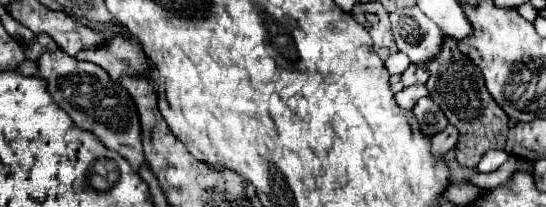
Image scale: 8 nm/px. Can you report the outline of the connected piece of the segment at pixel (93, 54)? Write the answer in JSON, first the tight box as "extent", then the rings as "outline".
{"extent":[75,36,151,80],"outline":[[[123,36],[109,38],[109,44],[105,44],[105,48],[81,50],[75,58],[101,66],[113,80],[123,75],[147,74],[151,70],[141,44],[133,38],[127,40]]]}

